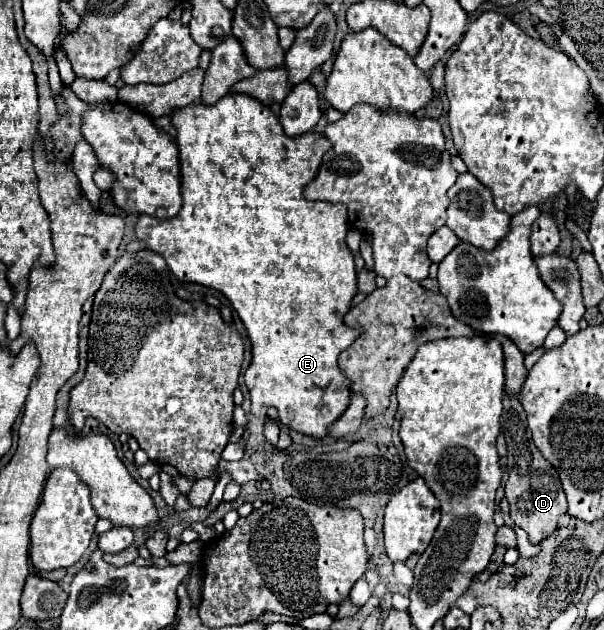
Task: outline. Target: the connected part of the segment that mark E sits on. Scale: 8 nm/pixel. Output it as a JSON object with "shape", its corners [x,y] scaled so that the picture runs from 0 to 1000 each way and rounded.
{"shape":[[[376,149],[369,152],[359,165],[353,168],[339,168],[339,165],[326,165],[326,168],[310,168],[300,175],[290,175],[283,181],[283,190],[293,203],[293,232],[296,232],[296,254],[300,254],[300,305],[303,305],[303,330],[293,343],[280,346],[280,349],[263,349],[253,343],[230,343],[230,352],[224,359],[227,378],[253,400],[273,406],[283,432],[306,448],[326,448],[346,457],[356,457],[363,463],[369,463],[382,483],[389,486],[399,511],[409,521],[416,549],[419,549],[419,571],[416,581],[406,590],[406,610],[416,622],[416,657],[425,663],[435,663],[445,644],[455,644],[462,654],[462,670],[475,679],[485,679],[488,686],[498,686],[505,692],[535,698],[545,692],[545,679],[548,673],[575,651],[578,644],[578,632],[581,632],[581,603],[561,587],[558,568],[561,562],[584,546],[594,533],[598,524],[568,517],[568,502],[578,495],[581,489],[581,476],[591,467],[591,432],[588,432],[588,419],[584,419],[584,403],[571,384],[571,371],[578,362],[575,352],[575,330],[568,324],[538,324],[538,321],[515,321],[505,317],[502,311],[502,298],[525,279],[535,244],[548,235],[548,225],[531,213],[531,210],[505,210],[492,219],[478,219],[469,210],[469,200],[462,194],[462,187],[429,159],[422,159],[419,152],[409,149]]]}

